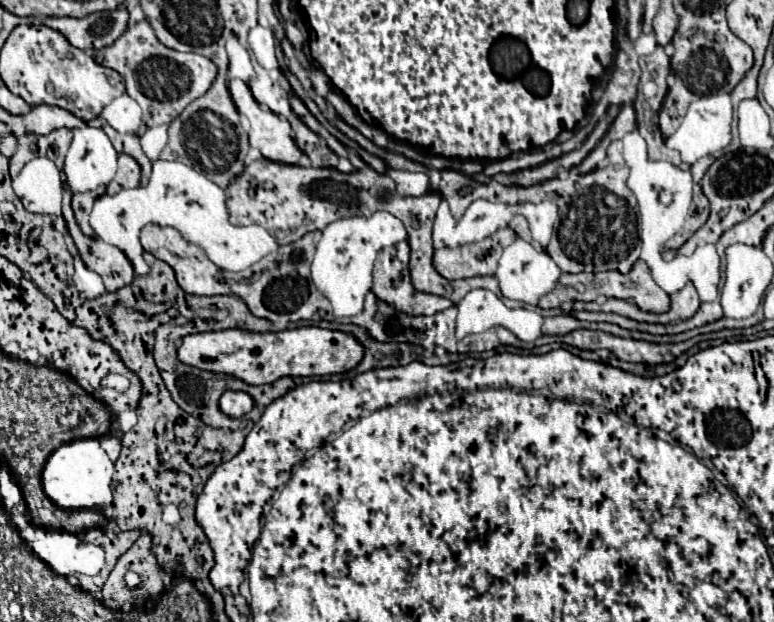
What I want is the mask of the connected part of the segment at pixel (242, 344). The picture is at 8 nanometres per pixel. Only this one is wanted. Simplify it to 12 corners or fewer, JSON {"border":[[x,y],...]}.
{"border":[[308,326],[184,336],[178,360],[270,384],[348,372],[362,344]]}

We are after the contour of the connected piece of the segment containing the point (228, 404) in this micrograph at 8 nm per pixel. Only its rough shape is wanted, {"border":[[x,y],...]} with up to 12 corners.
{"border":[[226,390],[220,410],[232,418],[250,412],[254,400],[246,392]]}

